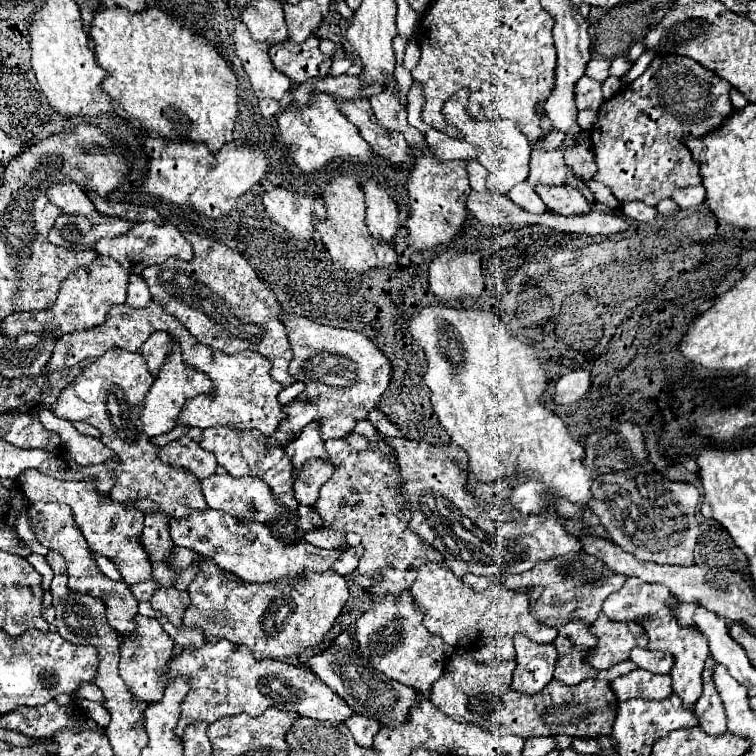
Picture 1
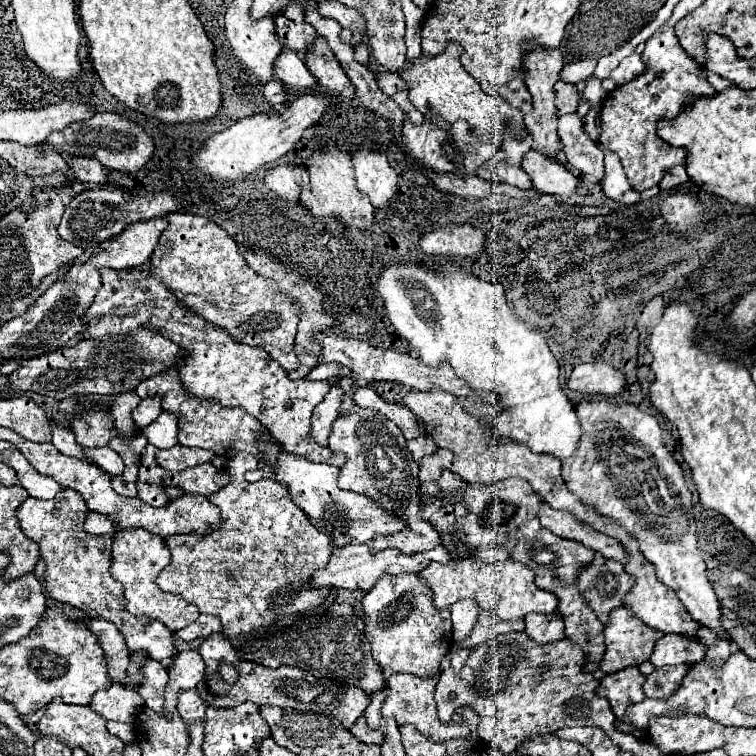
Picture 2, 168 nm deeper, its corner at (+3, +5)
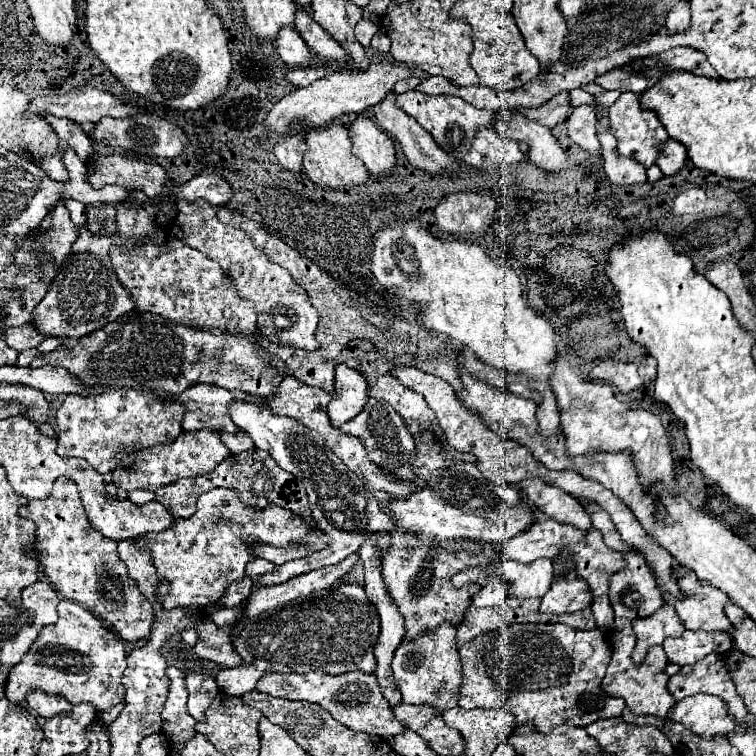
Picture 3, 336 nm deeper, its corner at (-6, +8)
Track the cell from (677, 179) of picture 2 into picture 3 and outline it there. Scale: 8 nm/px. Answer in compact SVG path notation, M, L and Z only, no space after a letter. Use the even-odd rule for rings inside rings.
M669 141L665 143L661 151L661 159L657 159L659 169L663 171L665 177L675 177L681 167L687 163L687 149L679 141Z

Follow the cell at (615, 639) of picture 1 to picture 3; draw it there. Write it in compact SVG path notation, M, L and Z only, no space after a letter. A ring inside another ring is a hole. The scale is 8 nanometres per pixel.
M671 605L659 607L653 615L641 617L633 621L633 633L635 633L635 649L631 653L633 663L641 663L647 655L647 651L653 645L661 645L665 637L677 637L685 631L681 619L677 617L675 609Z

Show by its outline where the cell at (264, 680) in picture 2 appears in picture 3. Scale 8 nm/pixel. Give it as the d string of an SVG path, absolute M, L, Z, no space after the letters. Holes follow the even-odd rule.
M321 671L303 673L303 675L299 675L299 673L287 673L287 675L285 673L265 673L257 681L255 691L267 693L271 697L301 699L301 701L317 703L323 709L327 709L339 723L351 727L353 731L365 731L365 733L371 733L371 735L379 735L383 739L405 731L405 727L395 719L389 703L385 703L381 687L377 683L377 677L367 675L363 671L343 673L343 675L337 675L337 677L331 677L331 675L321 673Z

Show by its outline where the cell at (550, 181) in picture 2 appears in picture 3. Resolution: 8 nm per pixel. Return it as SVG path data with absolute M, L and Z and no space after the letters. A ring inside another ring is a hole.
M511 109L499 111L497 131L503 137L525 141L529 145L527 159L547 173L565 173L569 171L569 159L561 149L559 141L547 127L525 119L523 115L515 115Z

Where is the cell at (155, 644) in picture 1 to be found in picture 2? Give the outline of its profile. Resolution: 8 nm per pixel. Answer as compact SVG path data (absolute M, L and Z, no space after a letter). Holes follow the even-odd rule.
M148 658L146 666L142 666L142 686L138 694L144 698L144 706L152 708L158 714L164 714L164 688L168 684L168 672L164 666L152 658Z

